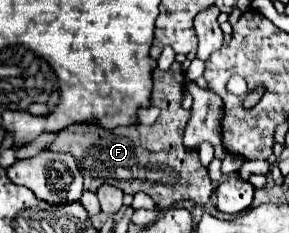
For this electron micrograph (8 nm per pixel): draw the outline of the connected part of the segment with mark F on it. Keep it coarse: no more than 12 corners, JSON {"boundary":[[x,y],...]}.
{"boundary":[[181,63],[155,71],[155,125],[71,125],[85,191],[147,193],[159,209],[215,193],[183,149]]}

